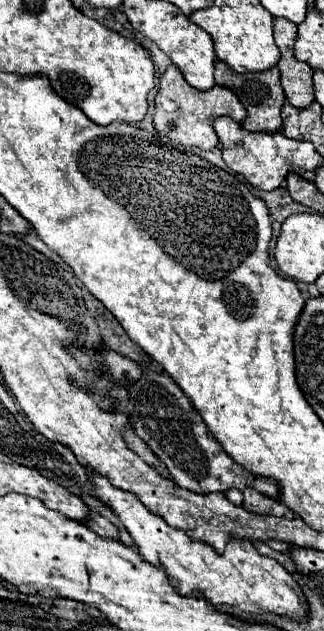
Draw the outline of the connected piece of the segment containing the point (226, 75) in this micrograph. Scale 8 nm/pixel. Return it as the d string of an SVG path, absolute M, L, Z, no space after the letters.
M217 60L215 62L215 84L233 90L237 94L237 98L241 100L241 104L245 106L245 110L247 110L247 118L243 122L245 130L251 130L251 132L281 130L281 114L279 112L281 112L281 106L285 104L285 94L283 94L281 82L279 82L277 68L269 68L265 72L255 72L255 74L237 74L227 64Z

